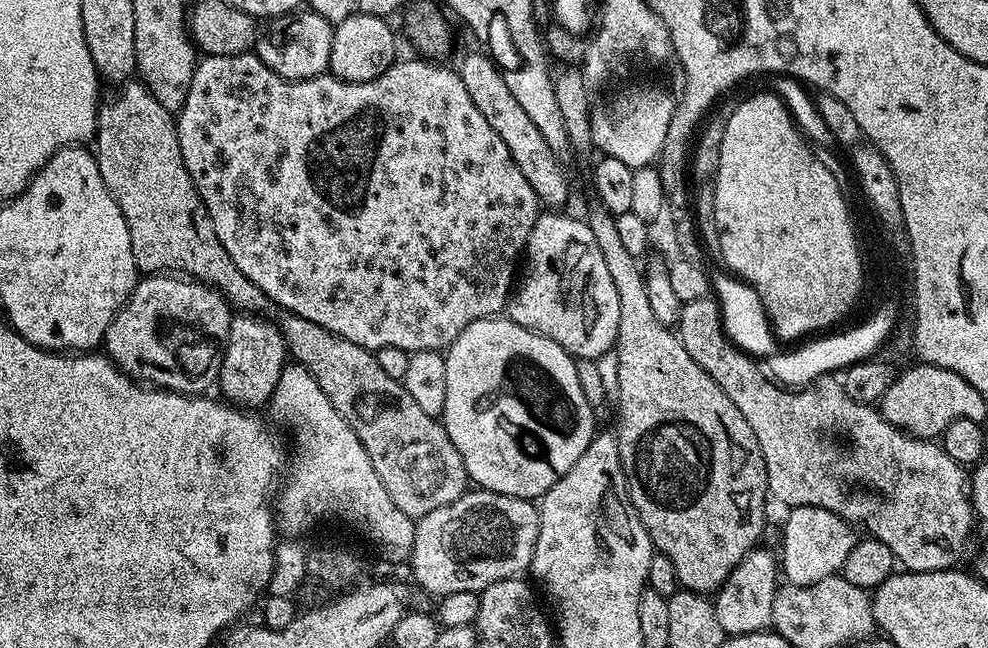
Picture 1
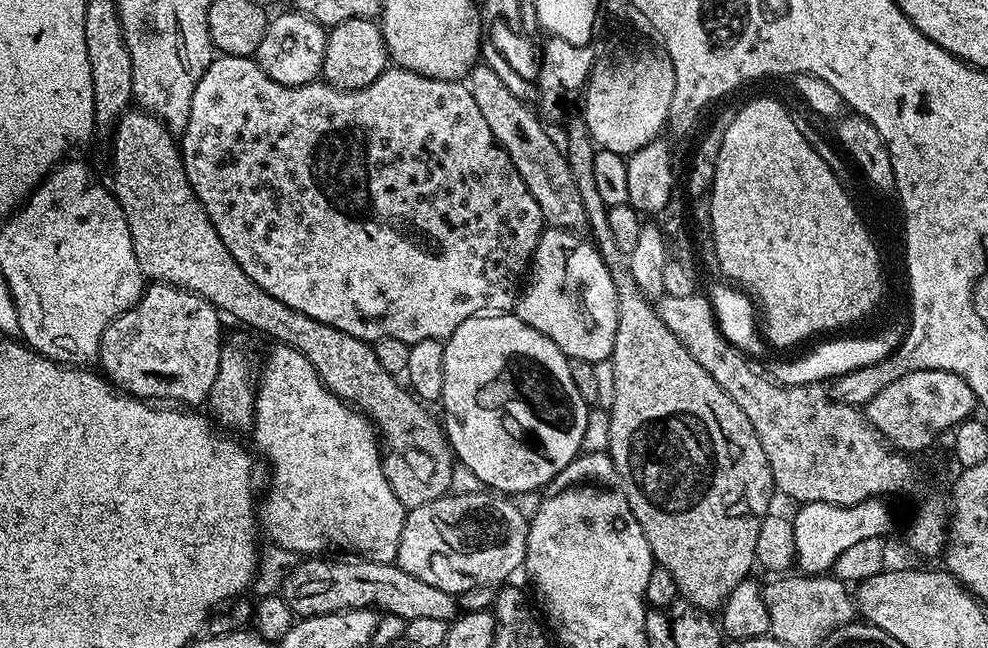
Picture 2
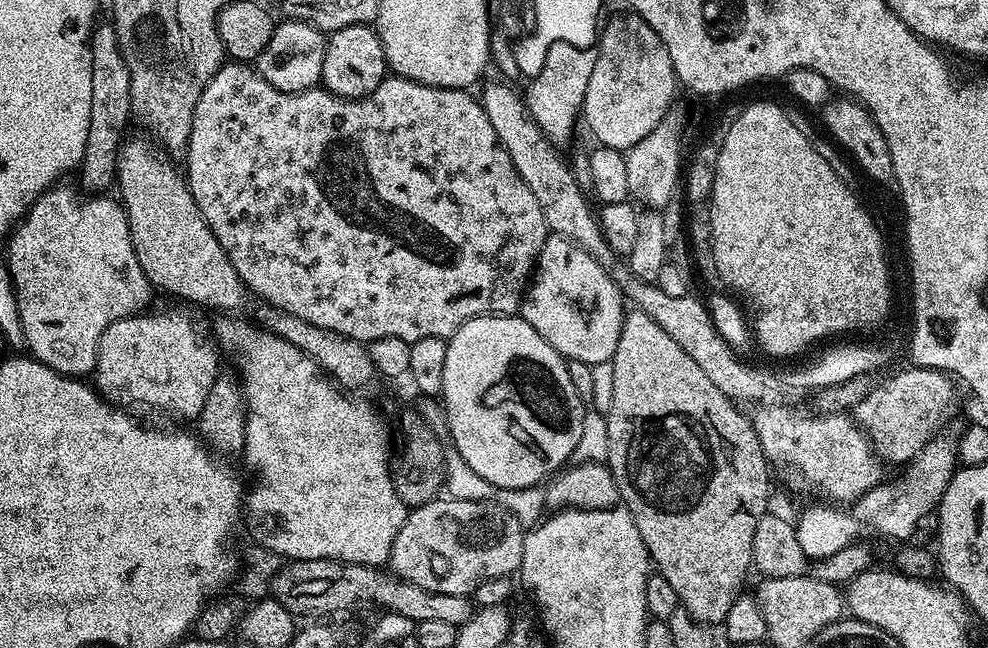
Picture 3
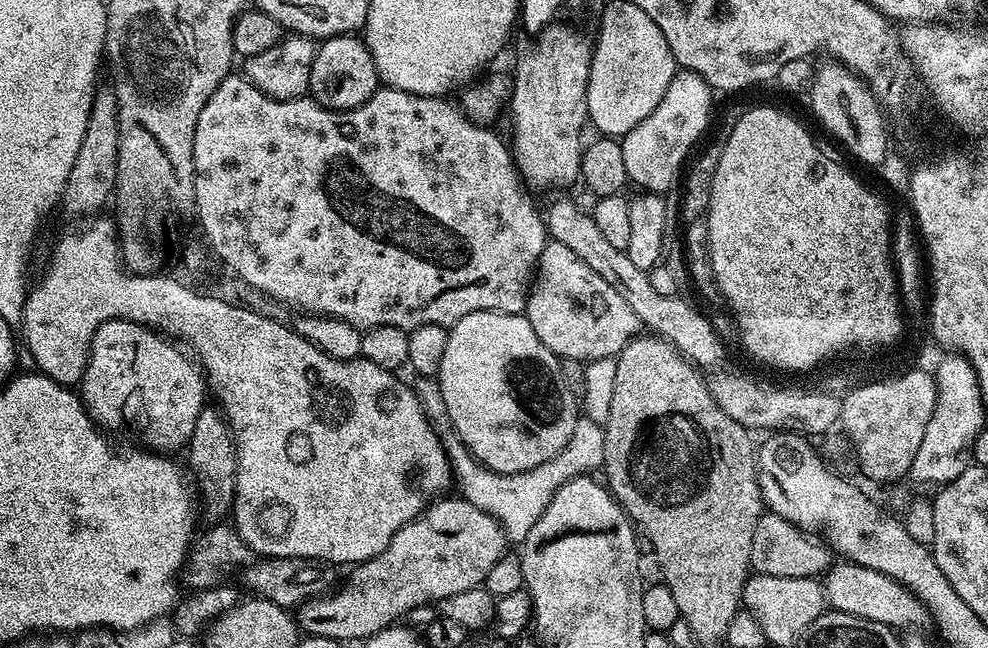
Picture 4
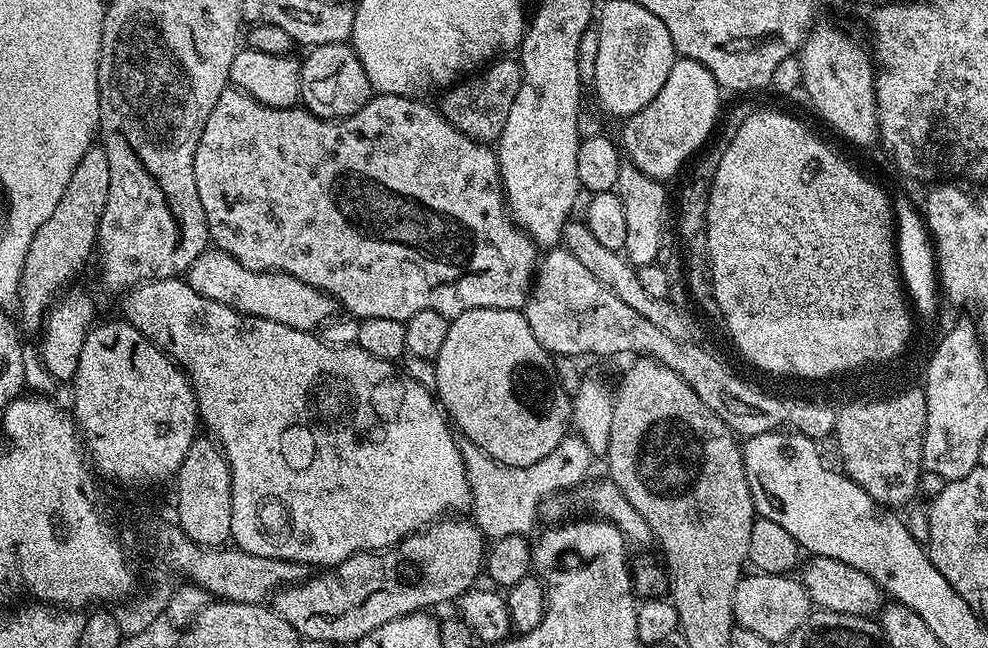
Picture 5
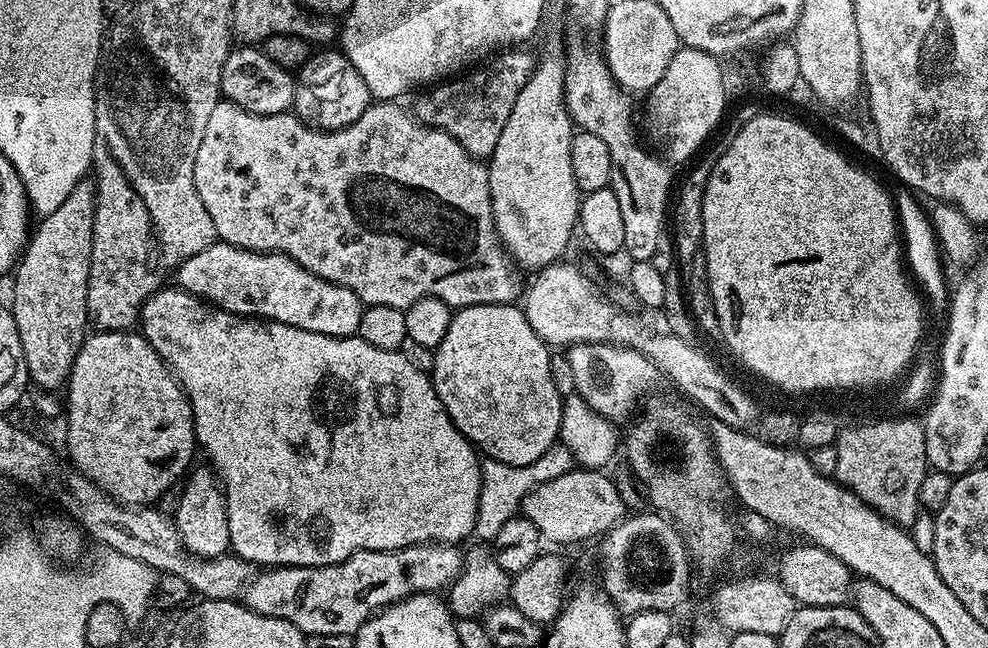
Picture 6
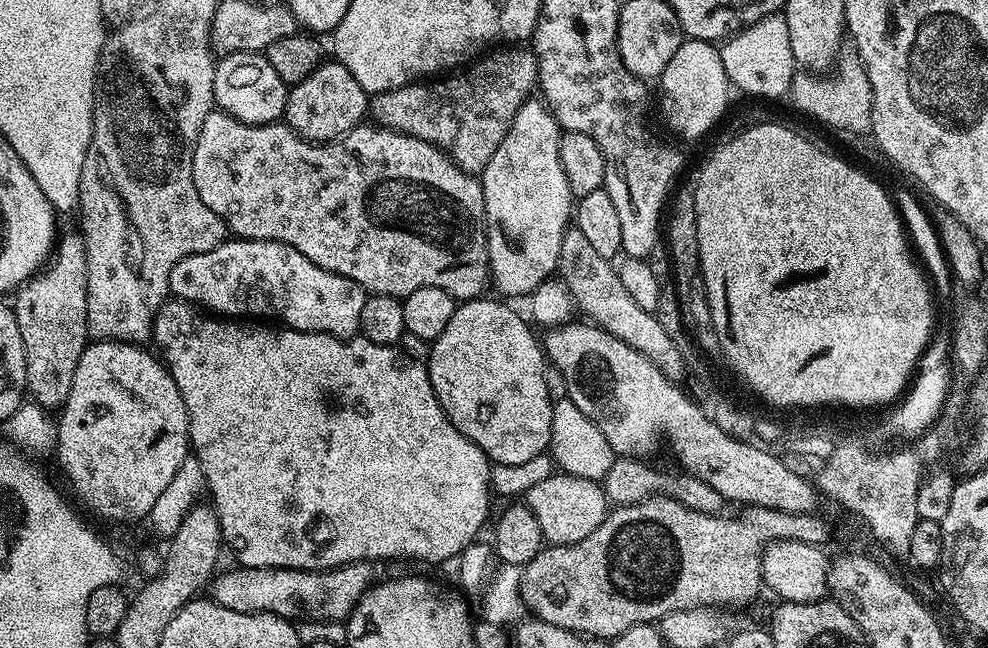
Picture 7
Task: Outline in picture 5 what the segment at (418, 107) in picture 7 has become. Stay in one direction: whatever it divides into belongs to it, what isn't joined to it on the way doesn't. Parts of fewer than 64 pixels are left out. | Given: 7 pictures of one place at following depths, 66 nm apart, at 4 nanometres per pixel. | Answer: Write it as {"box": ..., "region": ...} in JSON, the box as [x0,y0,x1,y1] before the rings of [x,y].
{"box":[438,58,522,142],"region":[[[497,58],[483,70],[461,79],[451,85],[438,101],[441,112],[462,134],[471,140],[481,142],[499,141],[502,126],[506,126],[506,118],[510,114],[510,106],[514,106],[514,98],[518,94],[518,86],[522,82],[519,63],[512,58]]]}

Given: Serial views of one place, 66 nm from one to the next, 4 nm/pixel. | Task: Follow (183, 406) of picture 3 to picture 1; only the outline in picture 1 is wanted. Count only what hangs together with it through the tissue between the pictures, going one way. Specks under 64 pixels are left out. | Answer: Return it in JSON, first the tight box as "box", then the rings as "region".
{"box":[102,274,233,396],"region":[[[148,274],[137,279],[132,295],[110,322],[102,348],[121,372],[137,382],[147,382],[166,392],[180,392],[183,396],[199,396],[217,383],[233,315],[223,294],[208,284],[176,274]]]}

